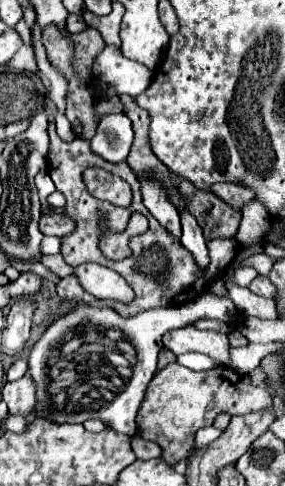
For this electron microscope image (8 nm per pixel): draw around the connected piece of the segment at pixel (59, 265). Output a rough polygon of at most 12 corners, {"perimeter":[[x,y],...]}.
{"perimeter":[[61,254],[43,256],[43,262],[49,270],[61,278],[69,276],[73,268],[65,264]]}

